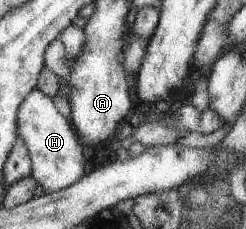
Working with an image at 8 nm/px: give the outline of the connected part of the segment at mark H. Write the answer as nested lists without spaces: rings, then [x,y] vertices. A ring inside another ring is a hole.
[[[39,88],[31,94],[20,110],[20,134],[27,140],[34,161],[34,177],[49,193],[71,188],[81,180],[85,156],[77,140],[71,119],[61,114],[57,102]]]

